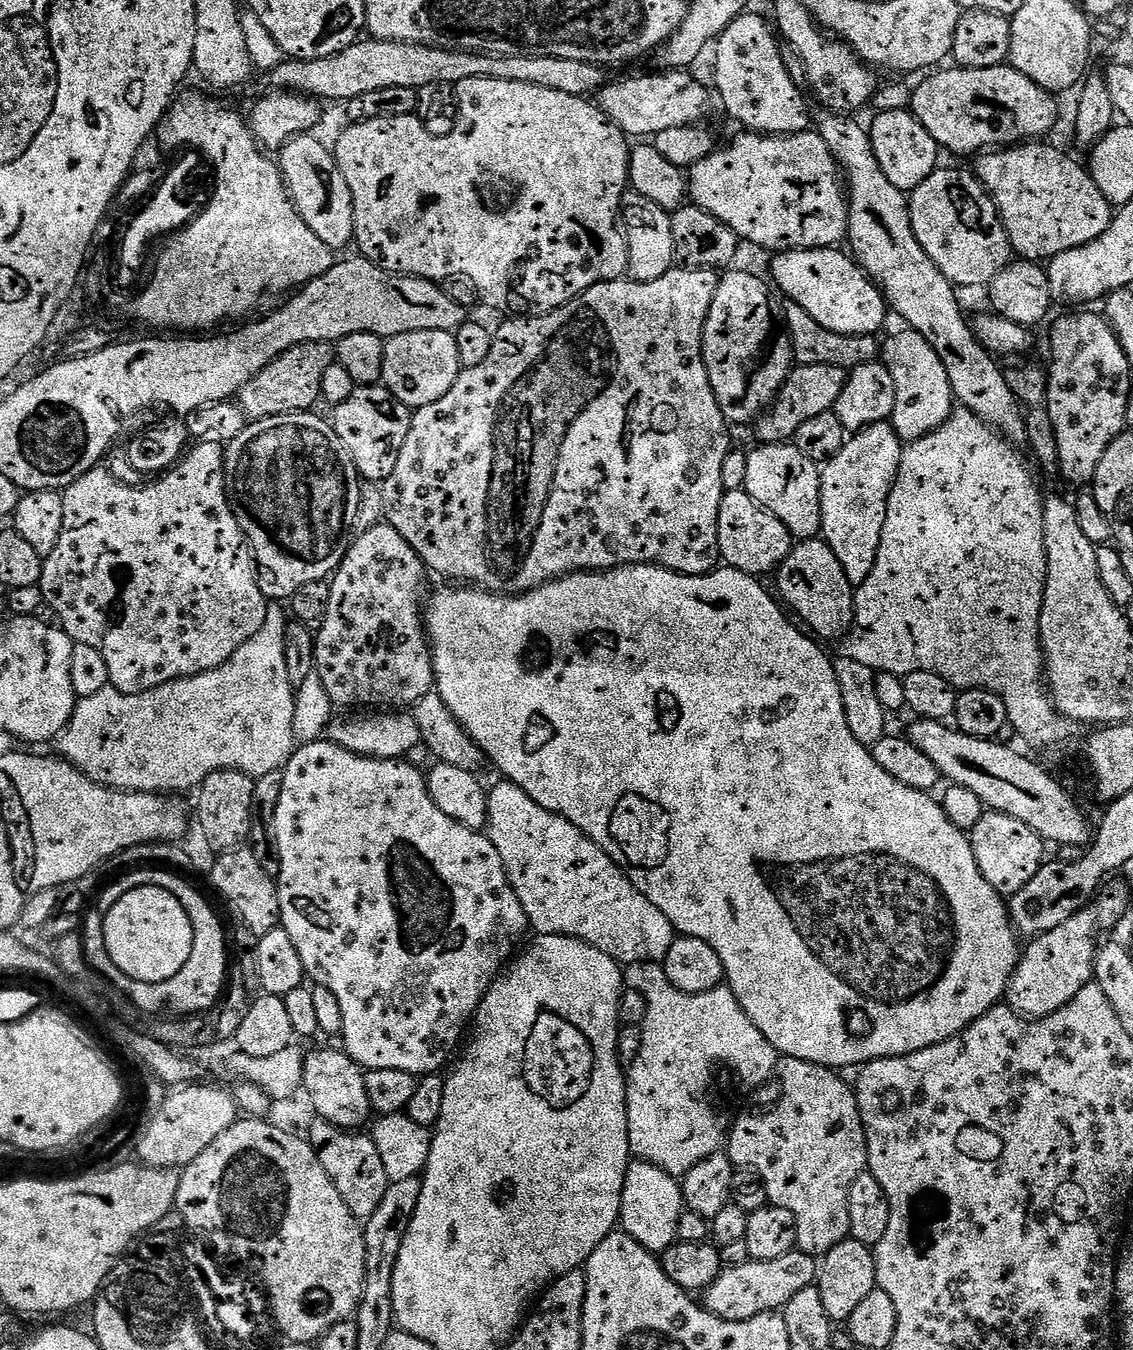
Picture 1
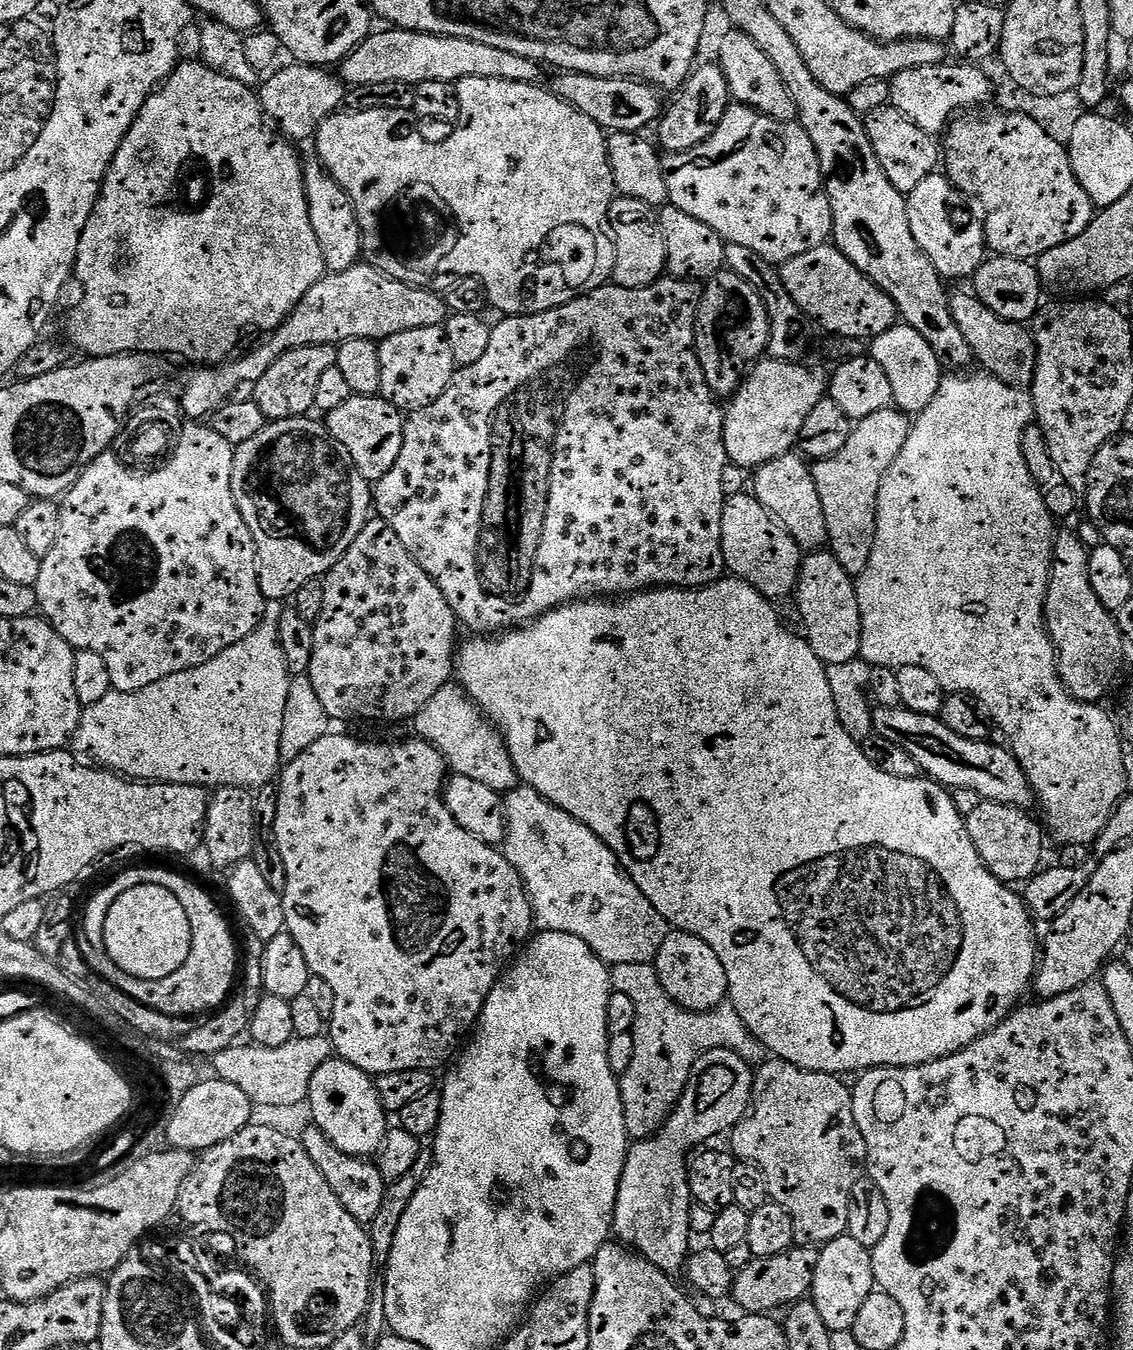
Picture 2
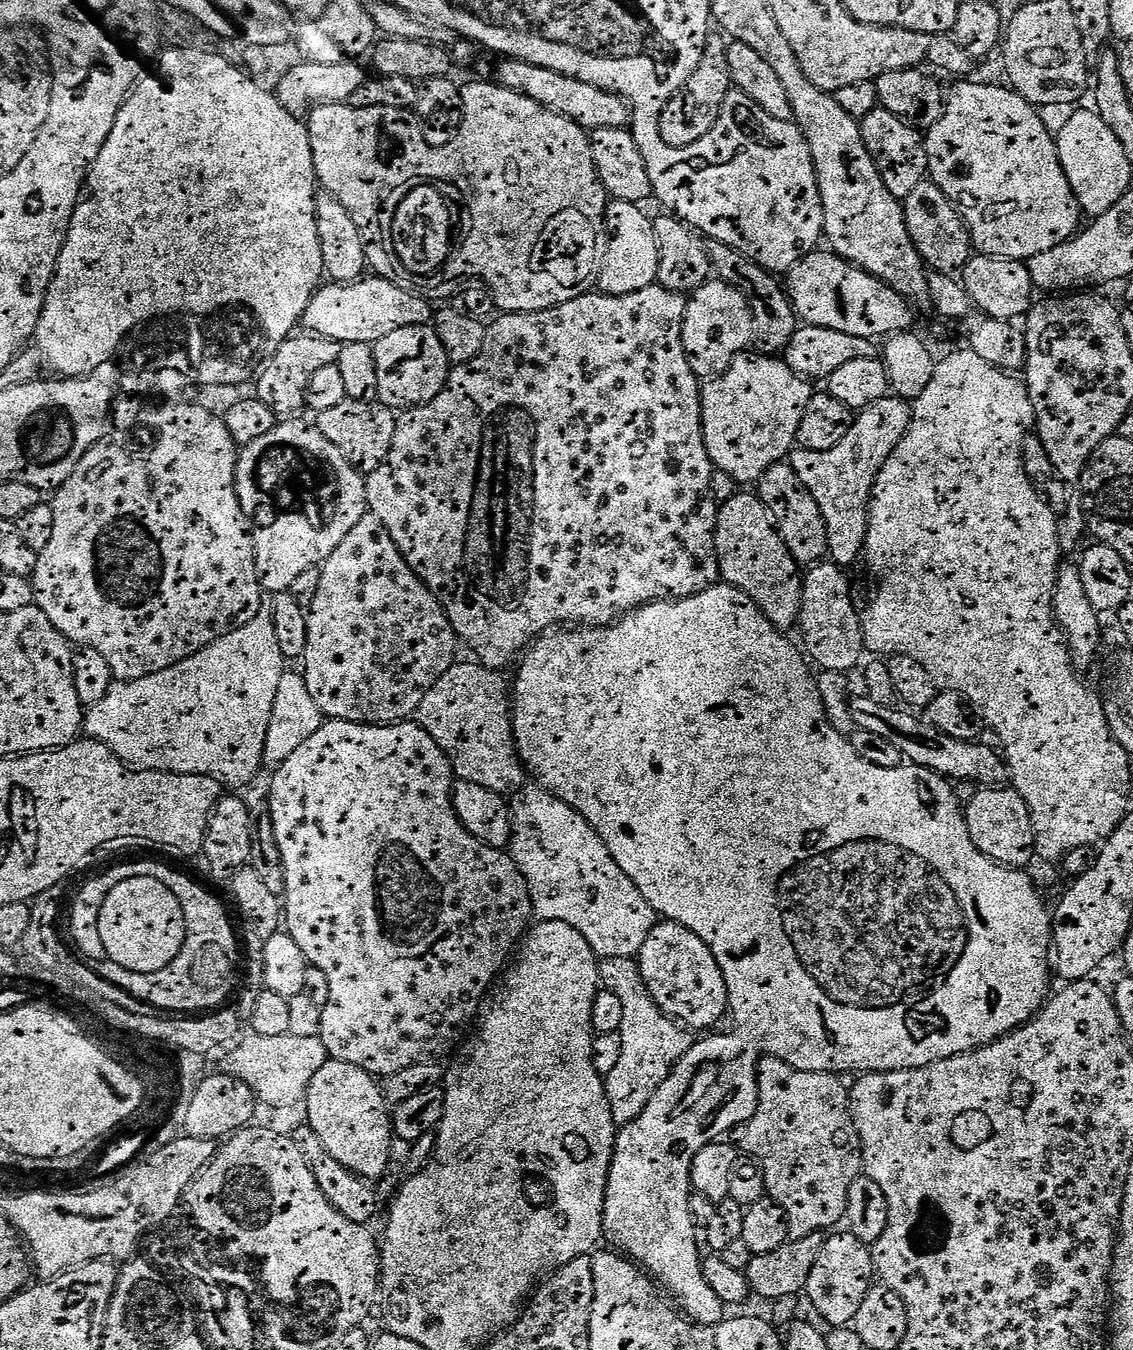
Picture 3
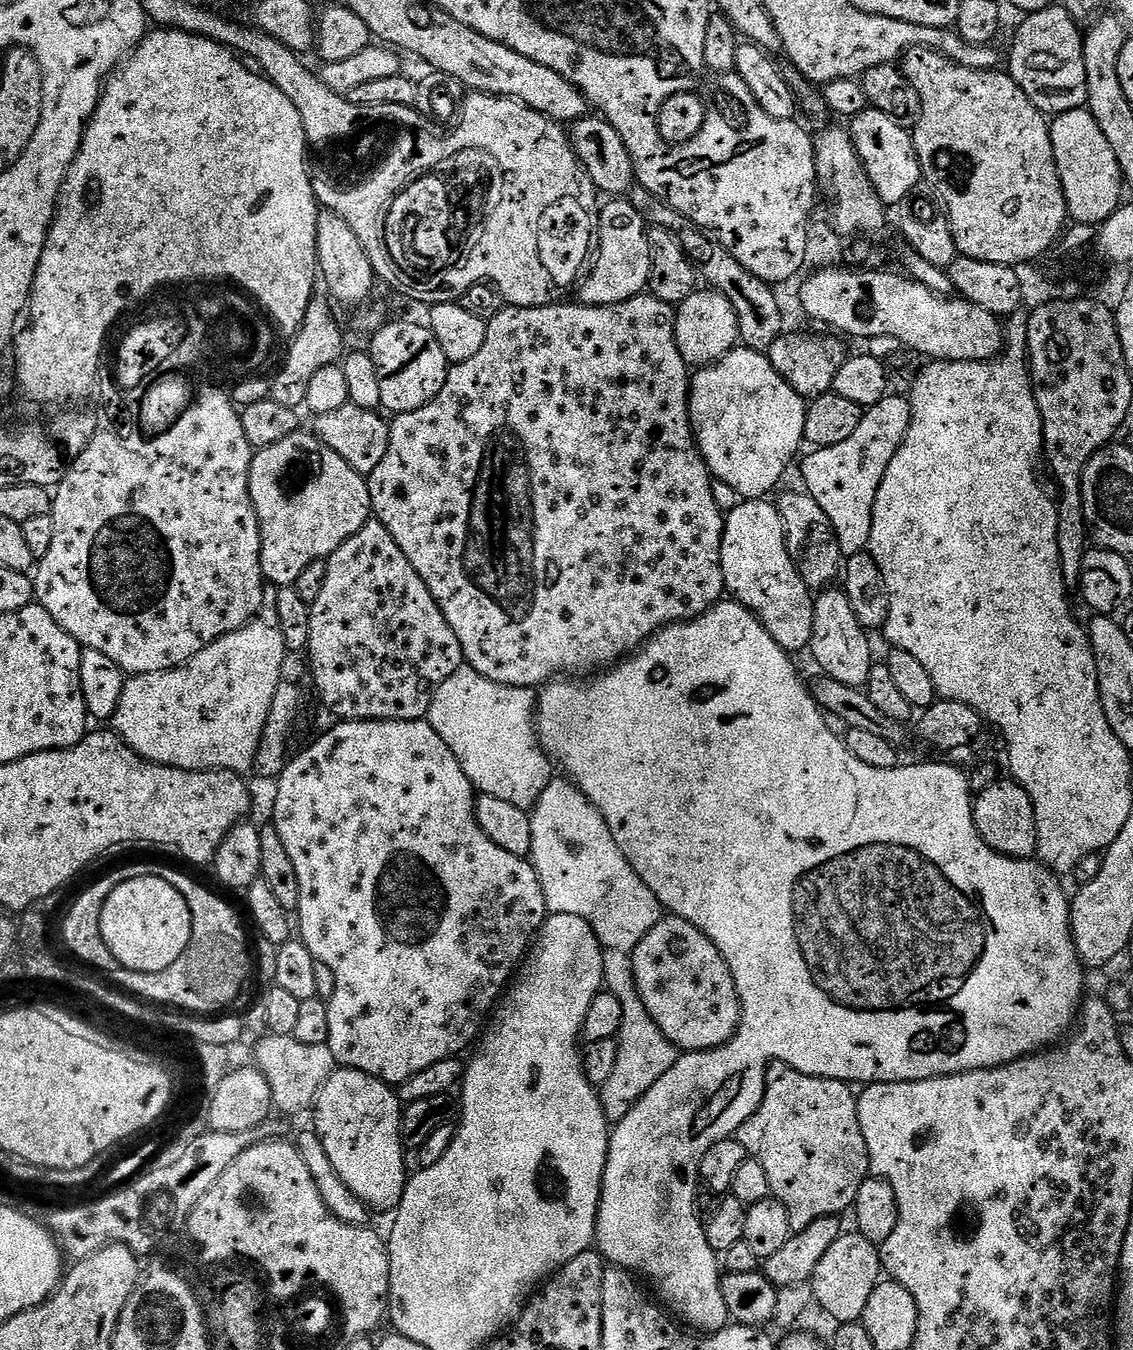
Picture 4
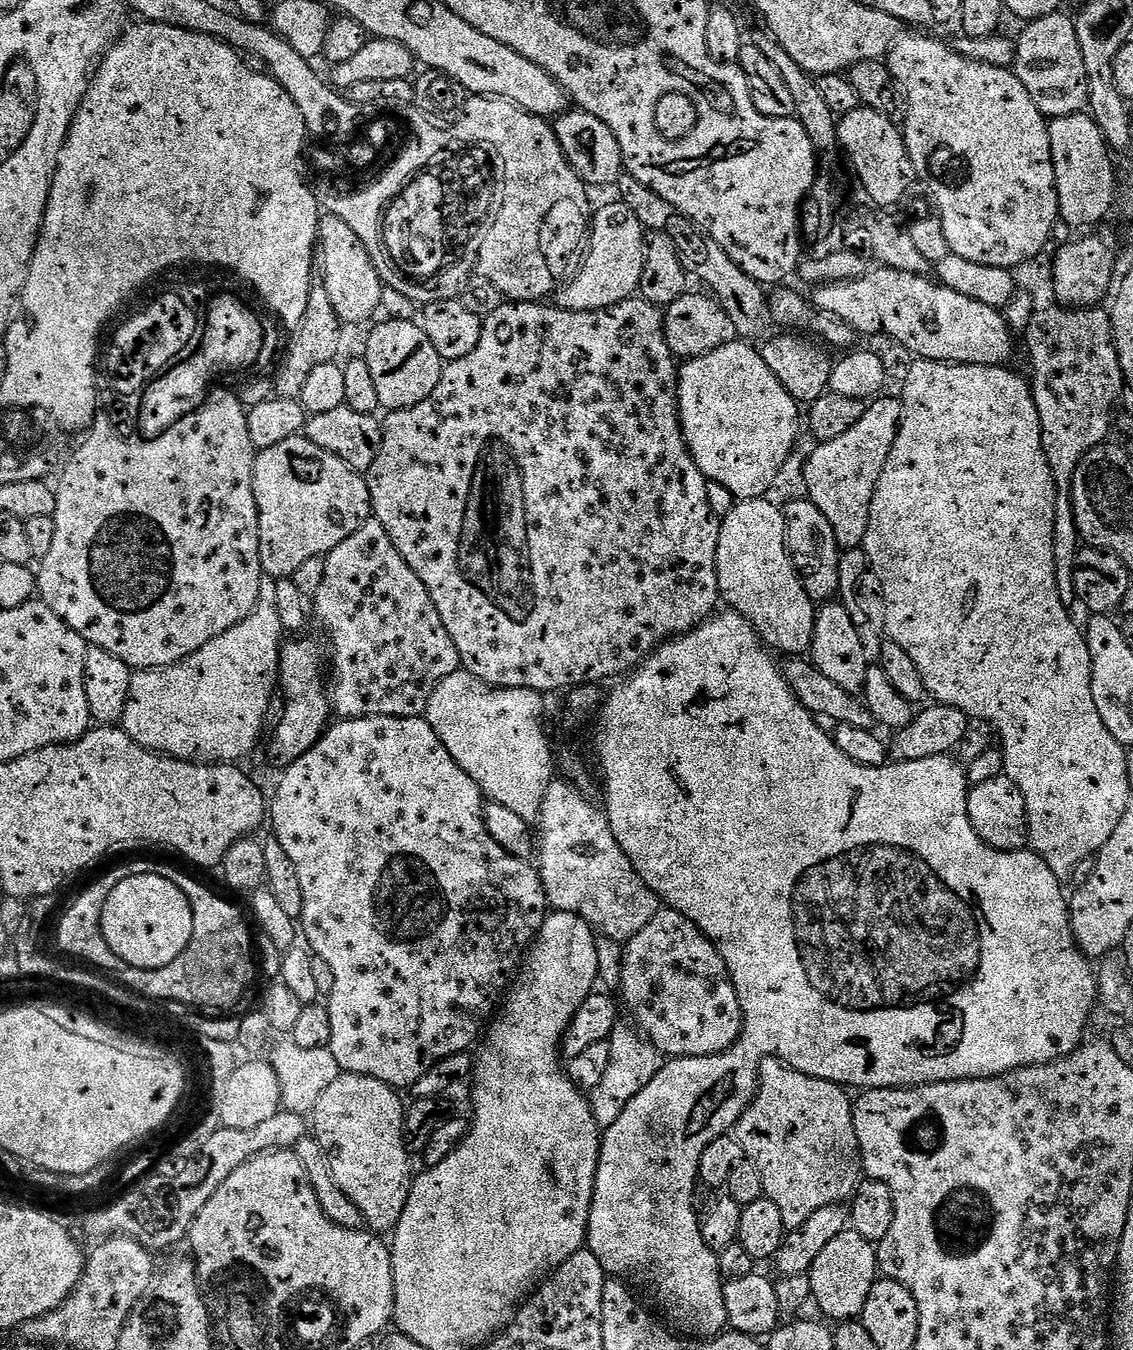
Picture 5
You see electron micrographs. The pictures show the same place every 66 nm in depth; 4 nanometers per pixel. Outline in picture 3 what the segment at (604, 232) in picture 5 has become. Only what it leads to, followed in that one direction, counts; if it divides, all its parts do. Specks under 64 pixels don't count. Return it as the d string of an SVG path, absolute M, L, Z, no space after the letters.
M612 200L609 203L606 236L612 241L609 244L607 241L598 277L599 291L605 292L607 296L634 294L657 283L660 247L653 217L651 215L648 217L644 210L641 205L631 204L625 200Z

